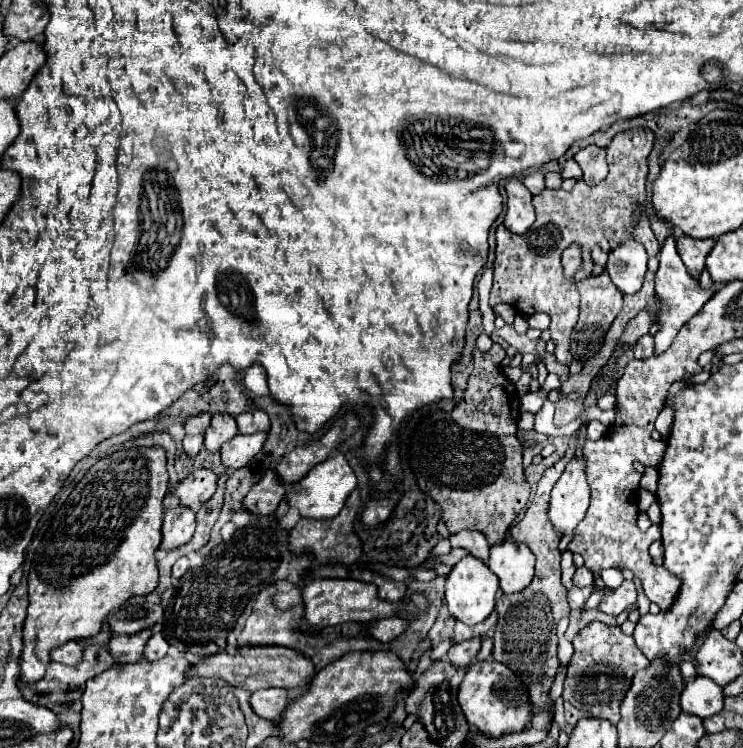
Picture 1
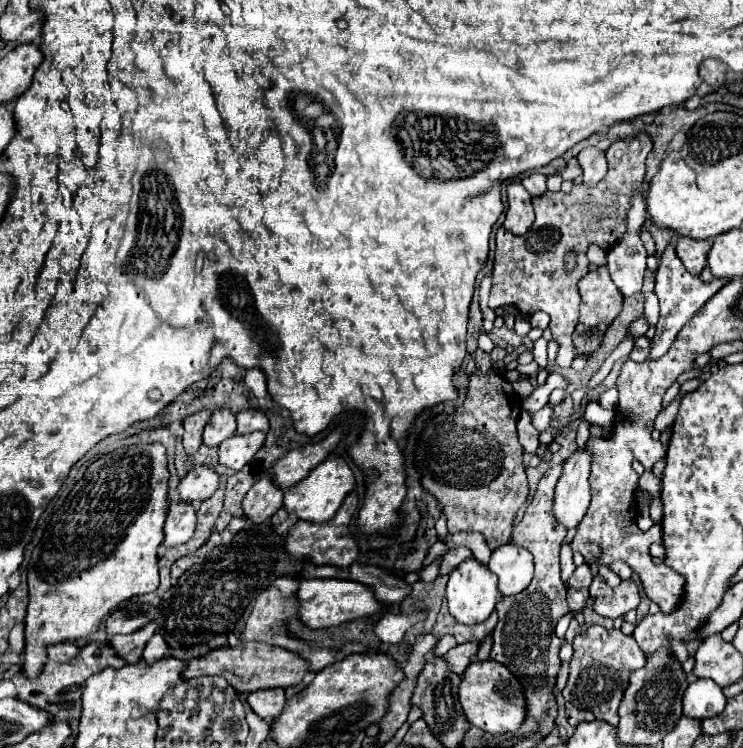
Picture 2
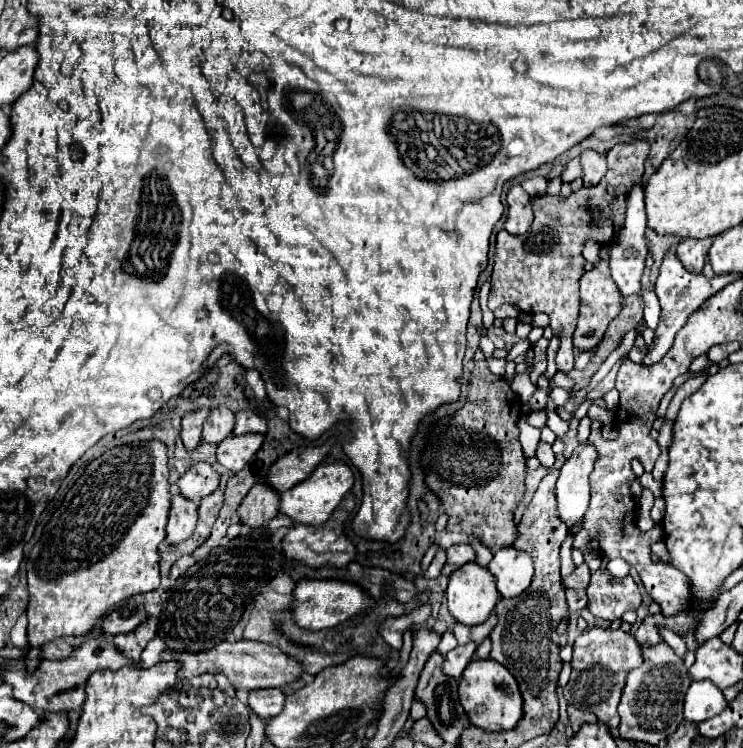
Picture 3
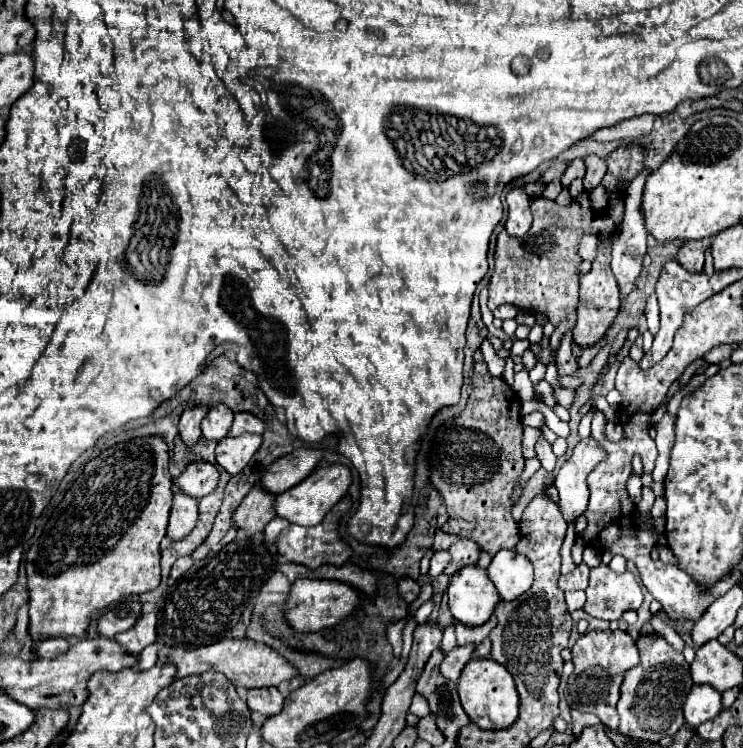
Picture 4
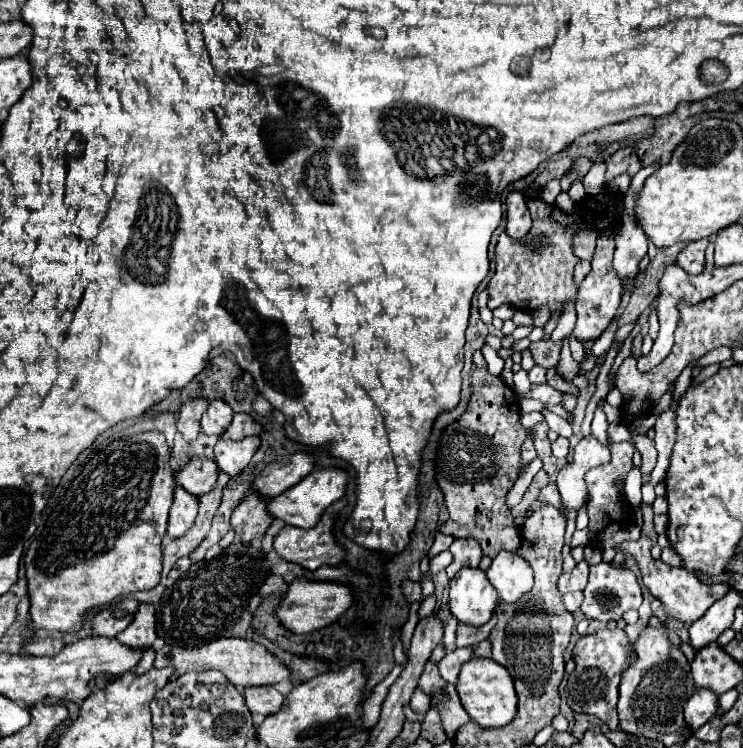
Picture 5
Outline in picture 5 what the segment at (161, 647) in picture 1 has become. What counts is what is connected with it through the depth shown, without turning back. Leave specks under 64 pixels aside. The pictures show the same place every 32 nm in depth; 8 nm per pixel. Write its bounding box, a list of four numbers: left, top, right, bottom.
[132,648,154,674]

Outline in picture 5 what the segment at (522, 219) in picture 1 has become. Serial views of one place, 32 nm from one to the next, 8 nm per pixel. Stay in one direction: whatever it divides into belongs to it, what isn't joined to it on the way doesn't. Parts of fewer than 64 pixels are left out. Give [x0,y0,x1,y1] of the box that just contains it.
[506,192,532,240]

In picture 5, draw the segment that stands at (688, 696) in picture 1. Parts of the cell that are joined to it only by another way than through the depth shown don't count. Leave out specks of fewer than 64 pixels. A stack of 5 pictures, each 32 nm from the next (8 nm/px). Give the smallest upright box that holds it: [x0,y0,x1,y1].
[684,690,718,730]

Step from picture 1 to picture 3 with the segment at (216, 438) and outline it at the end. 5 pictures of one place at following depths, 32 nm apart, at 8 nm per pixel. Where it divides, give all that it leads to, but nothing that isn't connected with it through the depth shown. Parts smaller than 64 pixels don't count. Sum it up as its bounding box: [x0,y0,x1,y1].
[202,406,234,444]

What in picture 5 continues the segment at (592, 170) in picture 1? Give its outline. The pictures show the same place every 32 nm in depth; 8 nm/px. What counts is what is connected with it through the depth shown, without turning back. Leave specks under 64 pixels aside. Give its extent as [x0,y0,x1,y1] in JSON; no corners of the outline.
[584,158,606,196]

